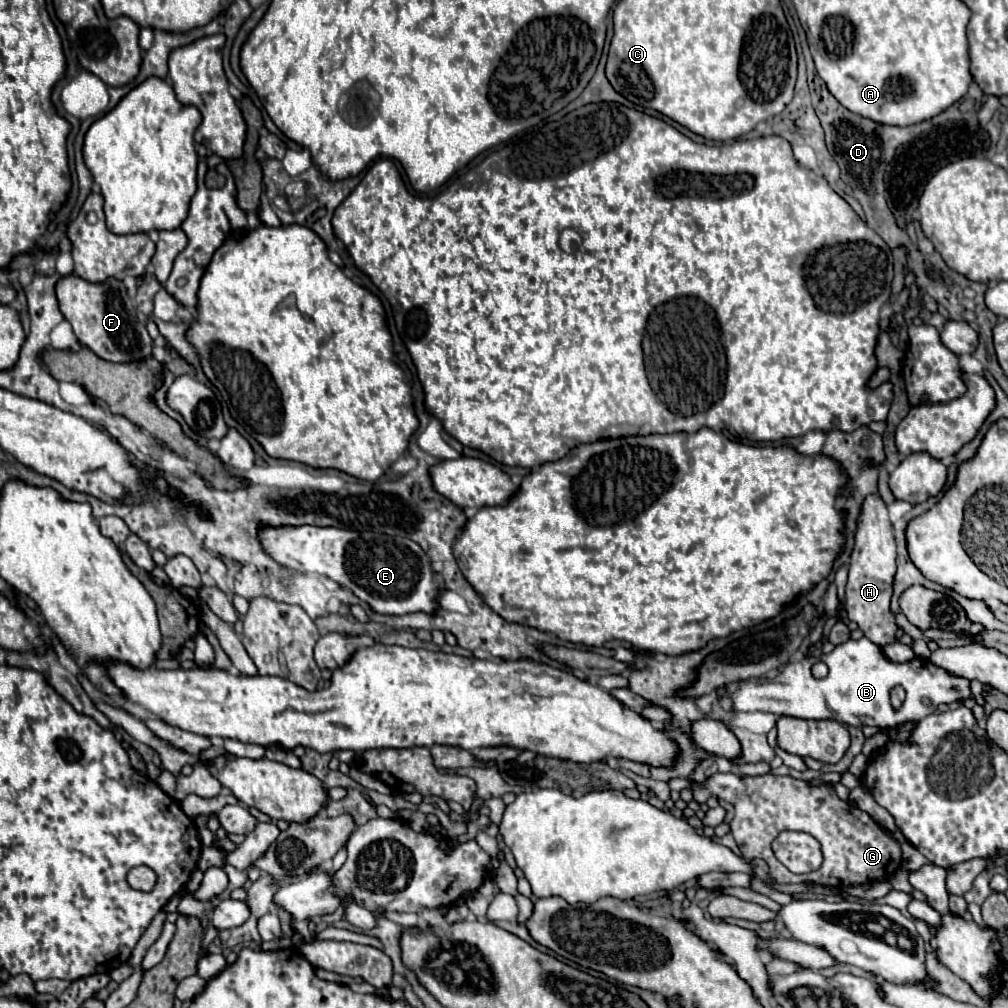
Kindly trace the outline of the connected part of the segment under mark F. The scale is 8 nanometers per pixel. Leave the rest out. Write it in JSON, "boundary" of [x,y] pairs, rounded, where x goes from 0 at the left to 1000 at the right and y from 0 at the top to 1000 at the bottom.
{"boundary":[[[69,272],[58,280],[56,296],[79,341],[87,343],[99,355],[109,359],[131,359],[147,355],[151,351],[151,337],[145,329],[145,323],[135,313],[135,306],[121,278],[105,276],[103,280],[91,282]]]}

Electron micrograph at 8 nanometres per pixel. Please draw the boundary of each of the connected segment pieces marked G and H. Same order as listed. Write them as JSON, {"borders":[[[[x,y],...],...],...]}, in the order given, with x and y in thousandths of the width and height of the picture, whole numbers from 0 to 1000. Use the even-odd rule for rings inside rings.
{"borders":[[[[706,768],[698,776],[688,776],[687,772],[667,772],[663,774],[665,784],[687,784],[688,794],[692,798],[702,796],[704,790],[718,792],[720,796],[728,798],[730,810],[724,815],[724,823],[728,827],[730,837],[734,839],[734,845],[740,853],[756,851],[760,853],[764,867],[774,877],[784,875],[804,875],[823,881],[843,881],[849,877],[859,877],[867,873],[879,873],[883,871],[891,859],[893,859],[893,837],[879,827],[871,819],[871,815],[855,806],[853,802],[845,802],[841,796],[835,796],[827,782],[817,778],[812,782],[802,780],[796,774],[788,774],[784,770],[730,770],[730,768]],[[778,823],[790,823],[790,825],[802,825],[813,833],[817,843],[817,857],[813,863],[804,867],[786,867],[776,855],[770,853],[766,847],[766,833],[778,825]]],[[[861,490],[855,498],[851,524],[847,532],[847,546],[843,552],[843,567],[839,579],[839,609],[851,623],[871,641],[881,641],[889,635],[889,613],[883,607],[885,575],[889,567],[889,538],[881,504],[873,490]]]]}

